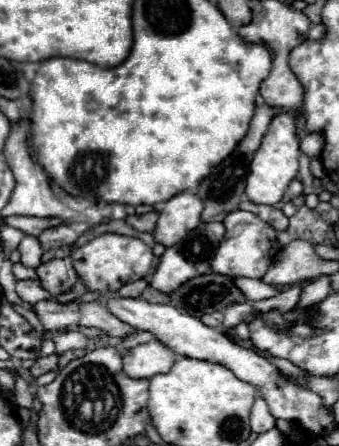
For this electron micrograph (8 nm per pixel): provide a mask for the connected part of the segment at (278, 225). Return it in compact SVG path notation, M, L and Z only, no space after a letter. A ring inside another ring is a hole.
M272 208L270 218L268 218L268 224L270 224L274 230L286 230L286 228L288 228L288 218L284 216L284 212L282 212L282 210Z

